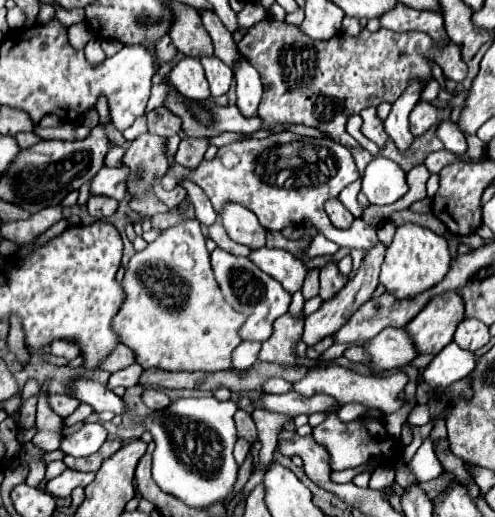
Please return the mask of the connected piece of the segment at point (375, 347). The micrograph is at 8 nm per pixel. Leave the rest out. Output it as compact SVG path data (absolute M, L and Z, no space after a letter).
M384 328L376 338L368 340L364 348L372 356L372 366L378 370L410 364L418 356L414 342L404 328Z

